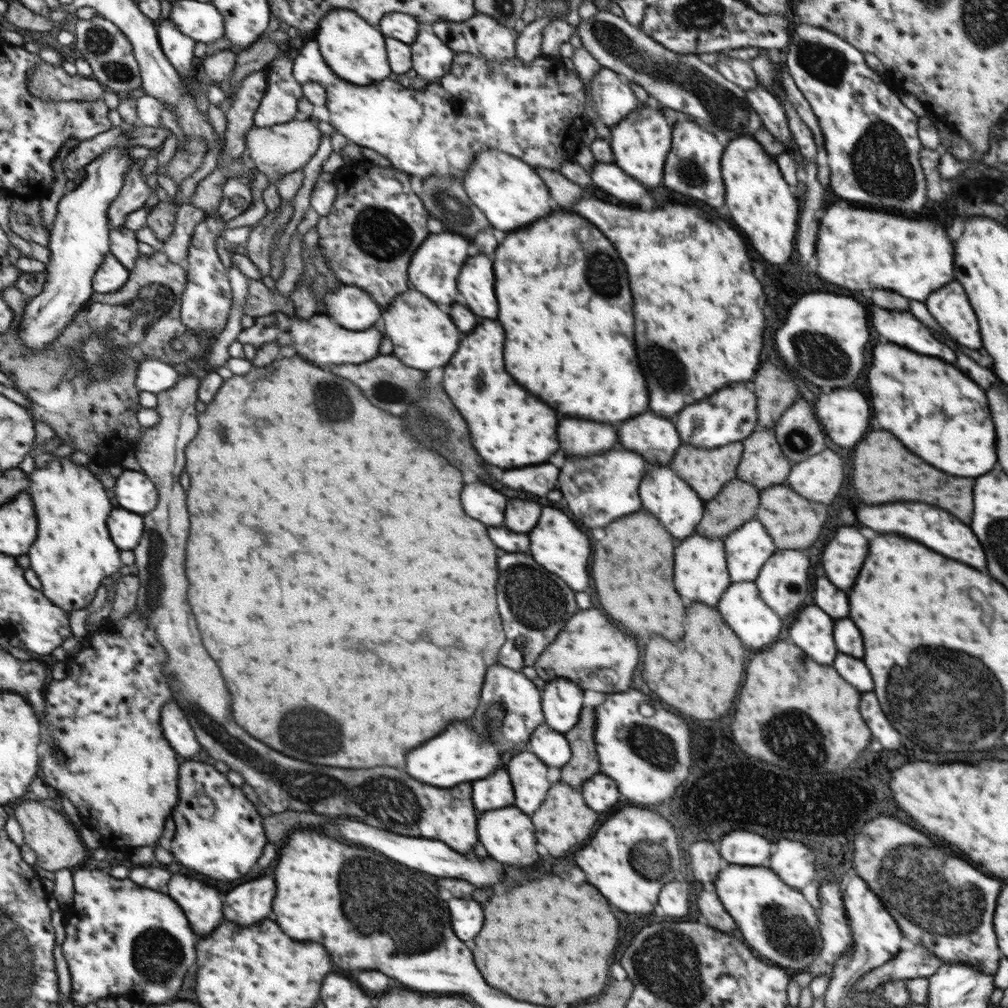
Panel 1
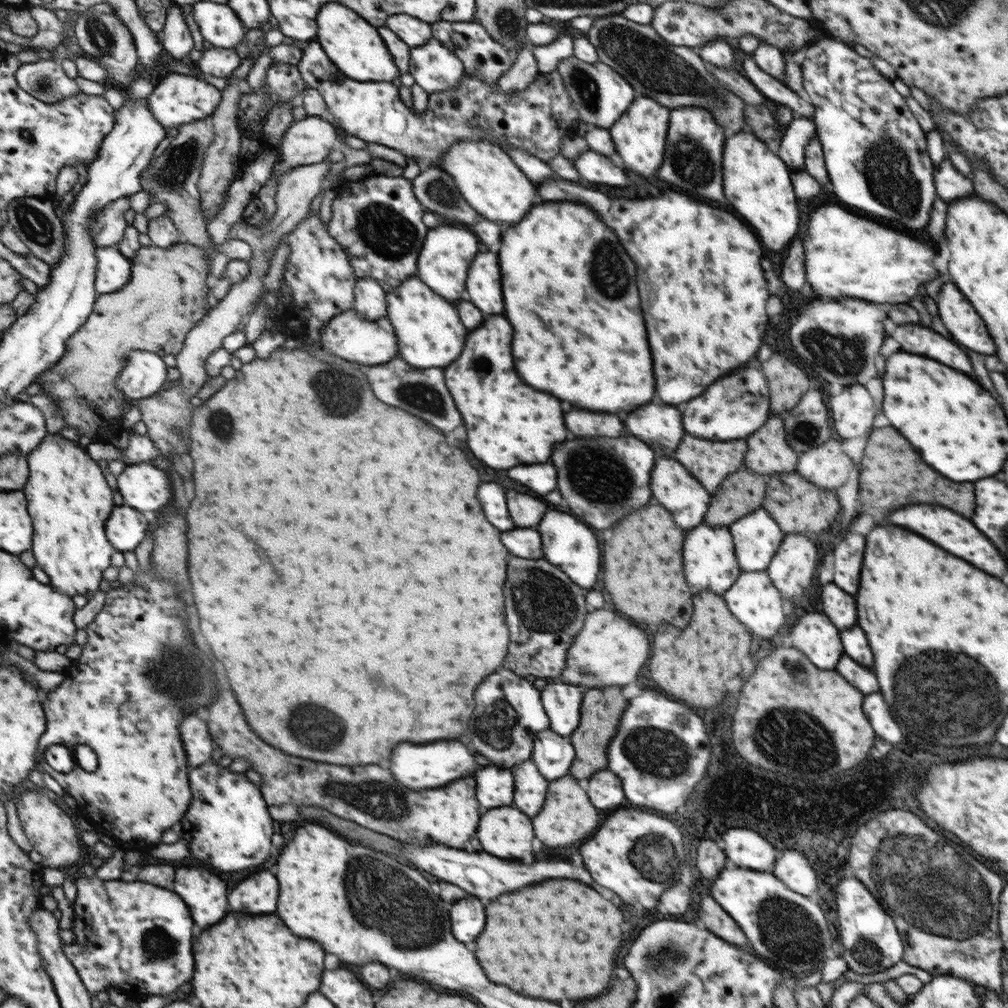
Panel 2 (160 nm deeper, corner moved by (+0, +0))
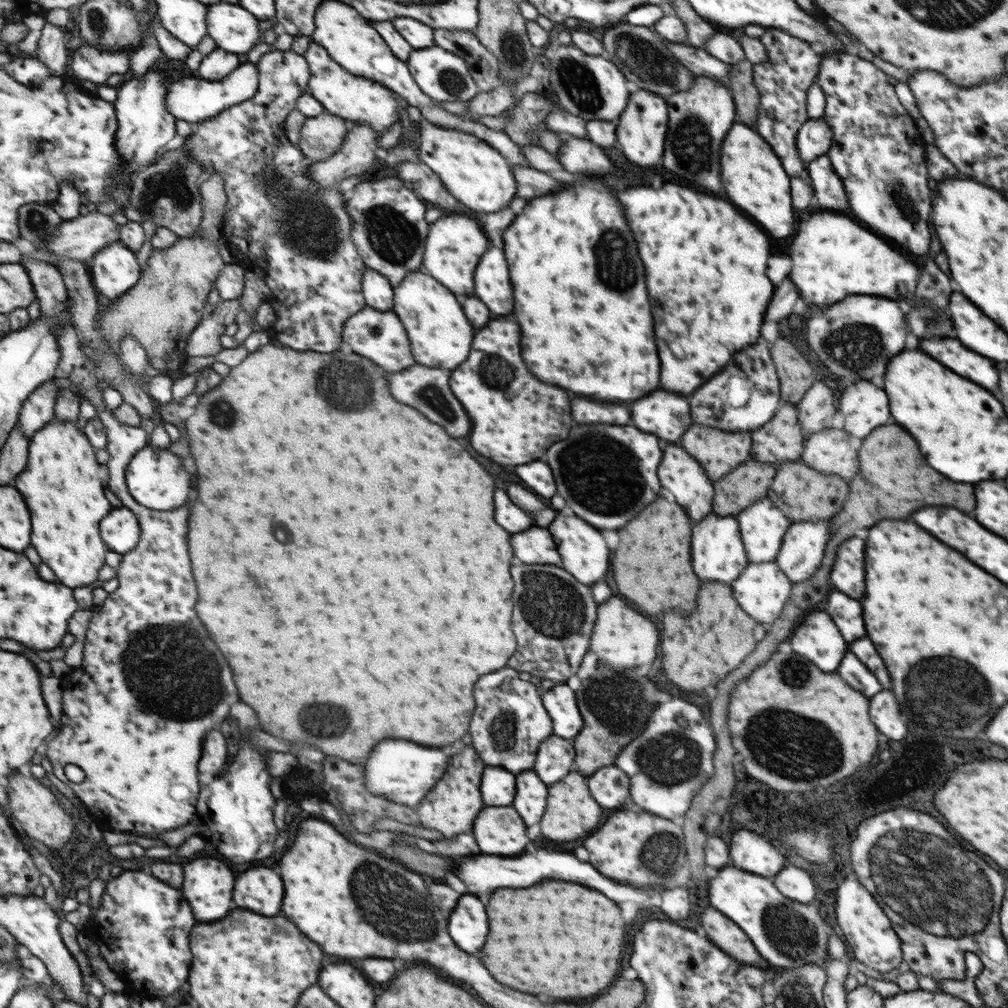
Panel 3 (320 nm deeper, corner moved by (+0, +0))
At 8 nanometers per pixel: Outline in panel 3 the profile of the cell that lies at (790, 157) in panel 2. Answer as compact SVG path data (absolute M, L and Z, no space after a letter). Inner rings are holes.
M823 117L808 118L796 134L796 147L806 164L817 156L826 155L831 141L832 132Z

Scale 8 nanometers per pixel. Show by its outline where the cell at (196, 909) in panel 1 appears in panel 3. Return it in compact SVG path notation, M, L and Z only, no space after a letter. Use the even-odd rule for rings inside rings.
M201 858L185 866L185 886L181 891L187 892L187 900L191 900L191 906L195 908L195 916L199 916L199 922L213 922L225 918L233 908L233 890L235 890L235 874L231 868L219 860L219 858Z

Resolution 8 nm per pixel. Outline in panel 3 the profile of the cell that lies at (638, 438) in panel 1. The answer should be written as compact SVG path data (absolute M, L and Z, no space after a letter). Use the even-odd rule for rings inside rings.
M655 390L651 392L651 396L639 398L631 404L631 422L635 428L640 431L655 434L659 439L663 439L665 444L678 444L681 440L681 434L685 430L689 430L687 426L691 426L692 416L691 408L689 408L688 398L681 398L679 394L669 394L665 390Z

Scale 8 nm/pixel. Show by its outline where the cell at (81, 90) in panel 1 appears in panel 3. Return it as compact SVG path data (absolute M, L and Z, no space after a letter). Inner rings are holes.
M36 56L33 58L15 57L7 64L2 63L2 67L15 77L15 80L30 87L40 87L49 77L55 77L52 76L49 67Z

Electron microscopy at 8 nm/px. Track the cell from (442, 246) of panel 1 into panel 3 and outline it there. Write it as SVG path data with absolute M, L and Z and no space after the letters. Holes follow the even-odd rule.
M451 214L431 223L431 236L427 236L426 251L423 252L423 272L431 272L437 280L443 280L451 292L473 294L473 270L487 250L487 238L481 234L479 226L461 214Z

